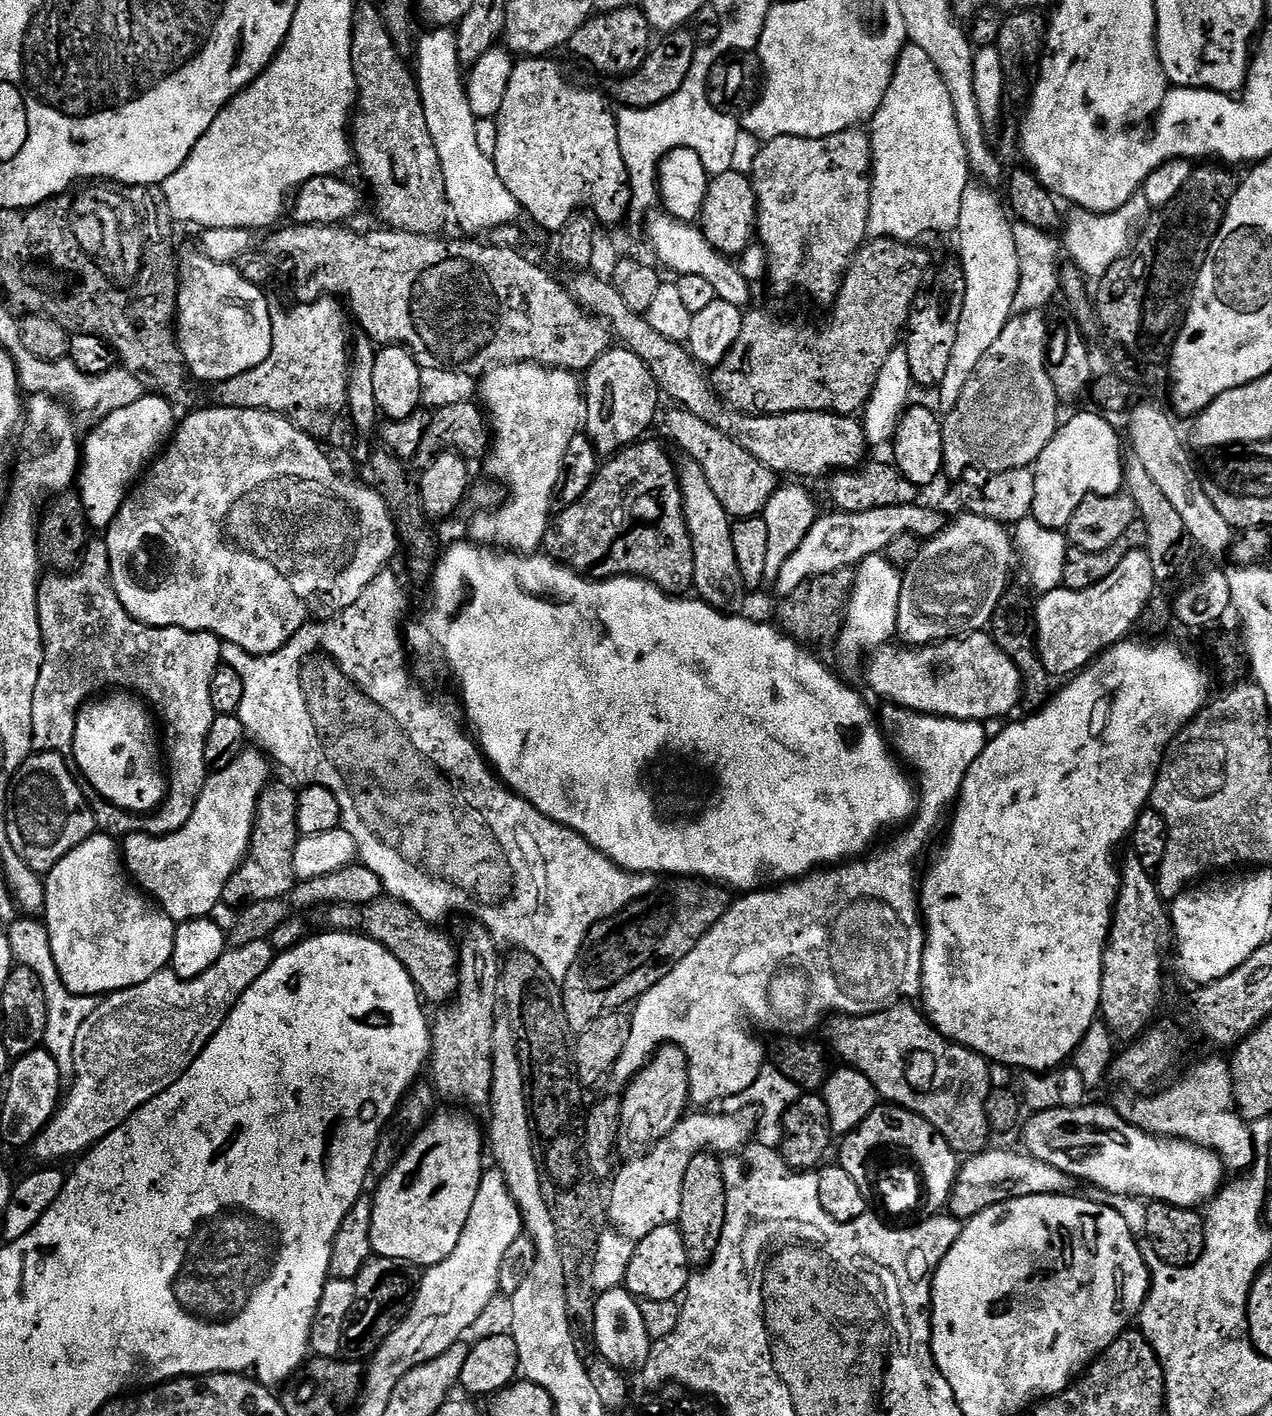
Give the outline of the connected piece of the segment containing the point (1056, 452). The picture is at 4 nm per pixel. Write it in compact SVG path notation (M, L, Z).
M1099 411L1080 412L1068 421L1061 423L1056 429L1056 437L1042 450L1034 465L1034 502L1031 516L1037 519L1042 526L1059 530L1067 529L1070 518L1087 496L1114 496L1124 488L1125 453L1120 453L1122 436L1112 429L1112 424Z

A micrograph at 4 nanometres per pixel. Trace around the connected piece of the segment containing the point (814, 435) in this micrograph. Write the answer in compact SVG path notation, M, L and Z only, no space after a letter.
M588 270L581 271L572 277L574 278L572 285L570 285L570 291L575 300L580 303L581 308L585 312L592 313L597 320L607 325L614 333L615 339L616 336L620 339L617 341L623 347L631 350L638 358L642 358L642 362L650 370L657 388L667 399L668 396L672 399L671 403L673 405L684 408L690 414L702 418L702 422L722 430L722 434L726 434L731 440L738 442L738 446L742 446L742 450L754 454L754 458L758 458L758 462L762 462L770 471L777 474L789 472L792 475L789 477L792 478L800 478L796 476L824 475L824 477L827 477L829 474L858 469L865 463L864 448L866 449L866 441L864 439L864 426L855 415L837 416L835 412L787 412L777 416L762 416L750 412L736 412L727 407L724 401L713 391L709 379L698 367L698 363L689 349L684 344L676 344L670 338L665 338L664 335L658 334L658 330L654 330L654 326L650 326L647 315L632 312L630 306L626 306L626 302L623 301L622 294L618 294L618 290L611 280L602 280L593 276Z

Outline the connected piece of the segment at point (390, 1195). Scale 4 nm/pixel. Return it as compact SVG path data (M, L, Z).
M439 1112L412 1139L401 1160L383 1173L380 1189L372 1196L373 1253L382 1259L412 1263L421 1269L442 1262L458 1246L470 1206L486 1171L486 1136L468 1116Z

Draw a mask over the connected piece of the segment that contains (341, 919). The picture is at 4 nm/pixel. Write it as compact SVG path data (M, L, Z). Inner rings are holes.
M384 894L369 904L334 904L327 909L329 929L355 932L383 944L410 974L417 992L429 1005L443 1006L455 996L460 985L460 954L454 940L433 921L422 918L408 904Z

